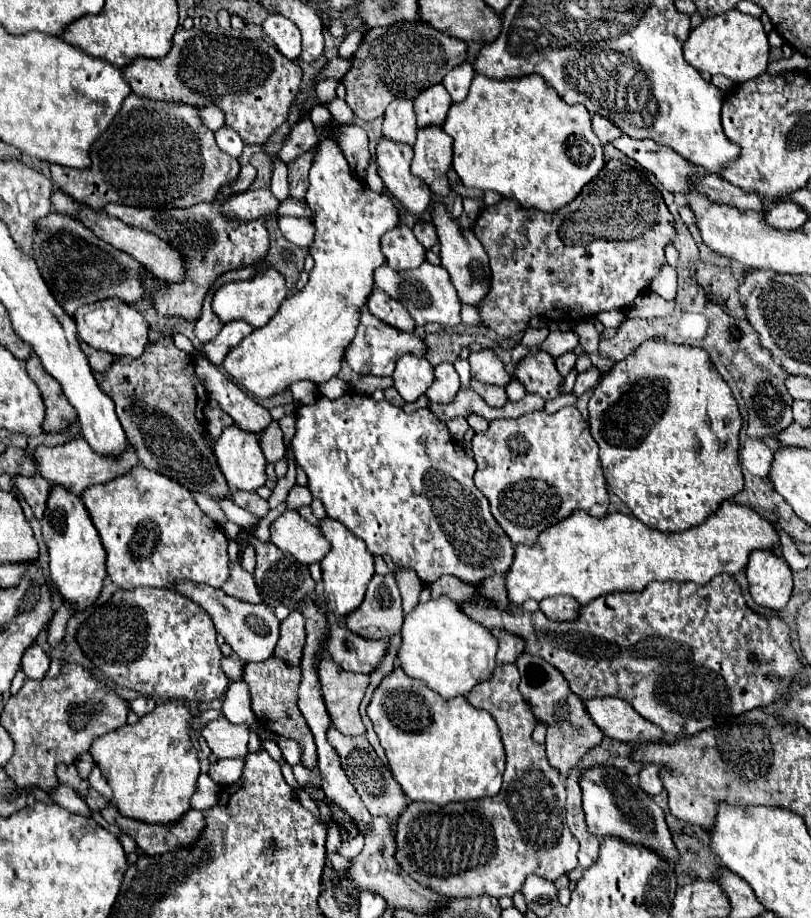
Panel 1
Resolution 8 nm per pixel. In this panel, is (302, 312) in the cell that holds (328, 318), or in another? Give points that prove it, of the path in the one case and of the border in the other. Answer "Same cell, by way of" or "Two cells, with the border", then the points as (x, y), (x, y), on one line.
Same cell, by way of (307, 303)

